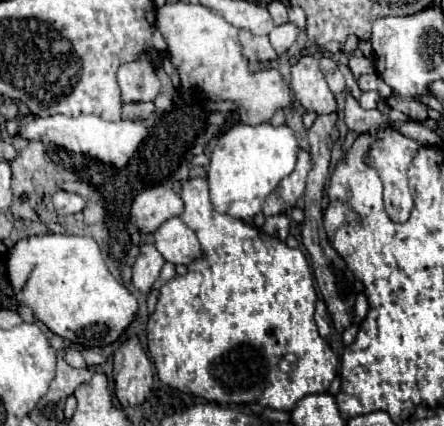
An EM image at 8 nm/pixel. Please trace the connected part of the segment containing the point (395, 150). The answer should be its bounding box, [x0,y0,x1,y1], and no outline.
[365,128,423,222]

